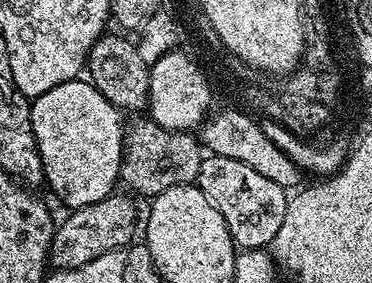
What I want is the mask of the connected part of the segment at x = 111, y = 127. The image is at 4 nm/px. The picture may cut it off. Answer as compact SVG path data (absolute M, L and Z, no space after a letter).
M78 77L55 85L47 93L34 98L31 103L33 116L33 136L37 138L37 152L41 155L43 179L53 186L53 191L69 206L69 209L89 207L93 203L104 203L110 198L113 186L123 171L123 151L121 155L121 115L122 112L110 103L92 82Z

